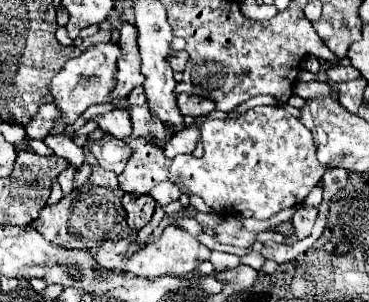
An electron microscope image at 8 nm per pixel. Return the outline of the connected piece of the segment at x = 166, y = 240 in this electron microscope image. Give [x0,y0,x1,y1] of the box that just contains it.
[96,225,211,279]

